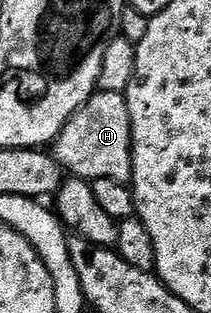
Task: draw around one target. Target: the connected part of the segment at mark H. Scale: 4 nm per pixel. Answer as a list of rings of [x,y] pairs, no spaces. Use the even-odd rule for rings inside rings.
[[[97,91],[68,119],[50,151],[65,173],[89,182],[110,178],[119,184],[132,183],[132,127],[130,110],[122,92]]]

